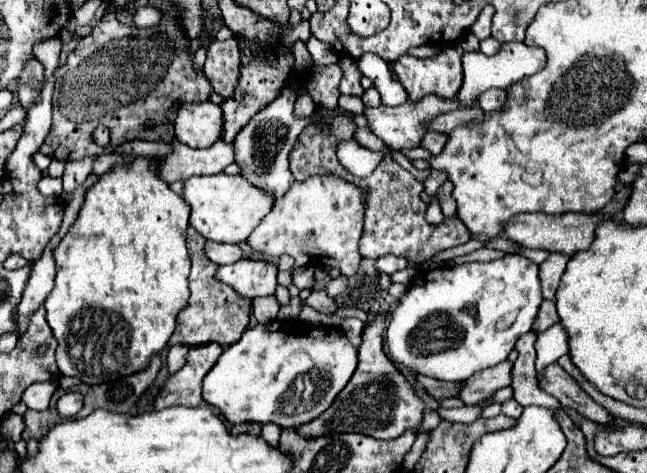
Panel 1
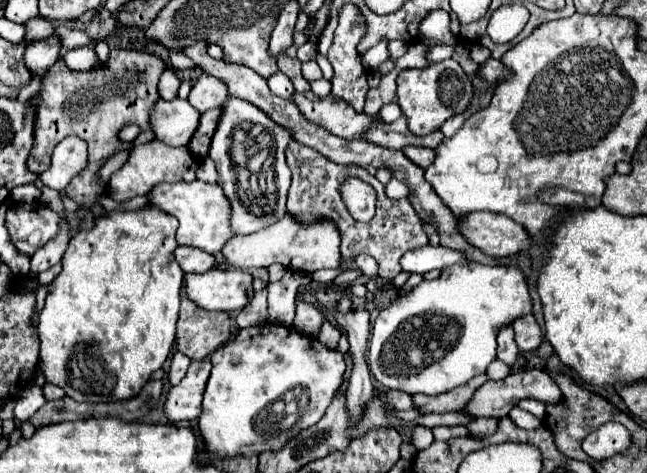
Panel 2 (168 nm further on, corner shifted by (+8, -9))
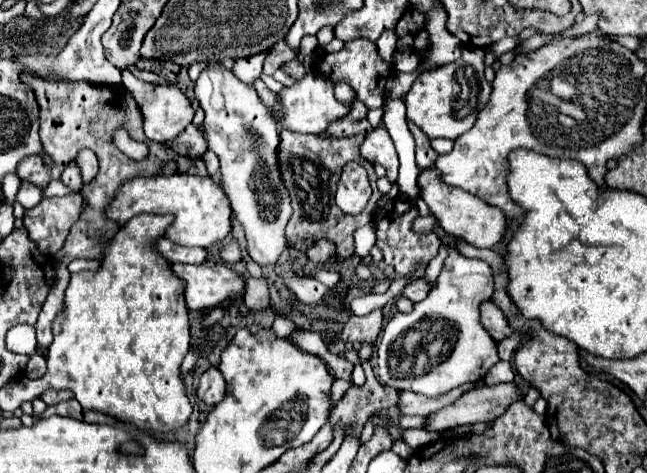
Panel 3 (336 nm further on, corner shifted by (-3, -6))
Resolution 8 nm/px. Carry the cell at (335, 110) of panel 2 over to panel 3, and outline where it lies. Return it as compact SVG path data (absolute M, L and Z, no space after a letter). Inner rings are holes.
M308 73L302 81L294 83L292 87L284 87L278 93L278 103L280 103L280 111L270 111L270 115L274 117L274 121L280 127L290 129L294 133L318 135L324 131L324 123L328 123L328 119L334 119L336 115L348 115L348 111L350 111L350 107L336 101L332 83L328 83L328 79L324 79L322 75L316 75L316 73Z

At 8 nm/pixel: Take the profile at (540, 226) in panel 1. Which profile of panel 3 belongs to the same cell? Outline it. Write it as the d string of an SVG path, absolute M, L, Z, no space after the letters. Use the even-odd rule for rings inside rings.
M428 167L428 169L420 171L418 187L420 187L420 197L424 199L430 213L436 217L436 221L448 235L464 239L466 243L470 243L474 247L492 247L502 239L504 227L506 227L504 213L500 209L484 203L482 199L470 195L468 191L446 185L436 167Z

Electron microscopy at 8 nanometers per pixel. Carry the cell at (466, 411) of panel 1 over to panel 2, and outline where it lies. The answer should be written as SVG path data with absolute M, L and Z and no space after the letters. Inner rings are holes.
M417 426L415 430L413 430L413 440L411 440L419 450L423 450L423 448L427 448L431 442L433 442L433 434L431 434L431 430L429 428L425 428L425 426Z

